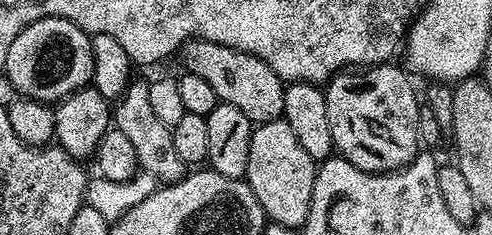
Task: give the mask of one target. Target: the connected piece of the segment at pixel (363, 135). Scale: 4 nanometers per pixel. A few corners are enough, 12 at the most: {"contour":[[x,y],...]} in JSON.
{"contour":[[386,62],[324,91],[335,150],[379,175],[422,151],[421,100]]}

